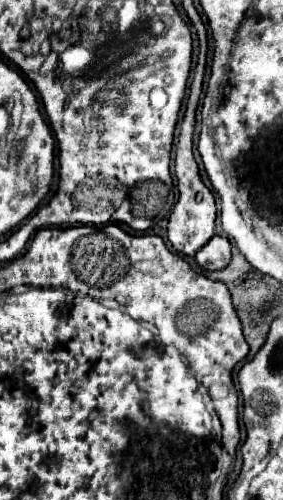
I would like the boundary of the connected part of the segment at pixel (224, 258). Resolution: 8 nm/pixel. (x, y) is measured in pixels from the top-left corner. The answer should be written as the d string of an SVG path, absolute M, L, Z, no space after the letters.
M213 236L197 254L195 260L205 270L221 270L231 260L231 244L223 236Z

